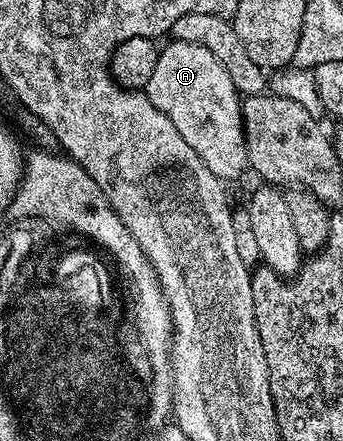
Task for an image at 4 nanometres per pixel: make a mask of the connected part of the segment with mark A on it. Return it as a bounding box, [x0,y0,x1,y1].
[144,39,248,182]

